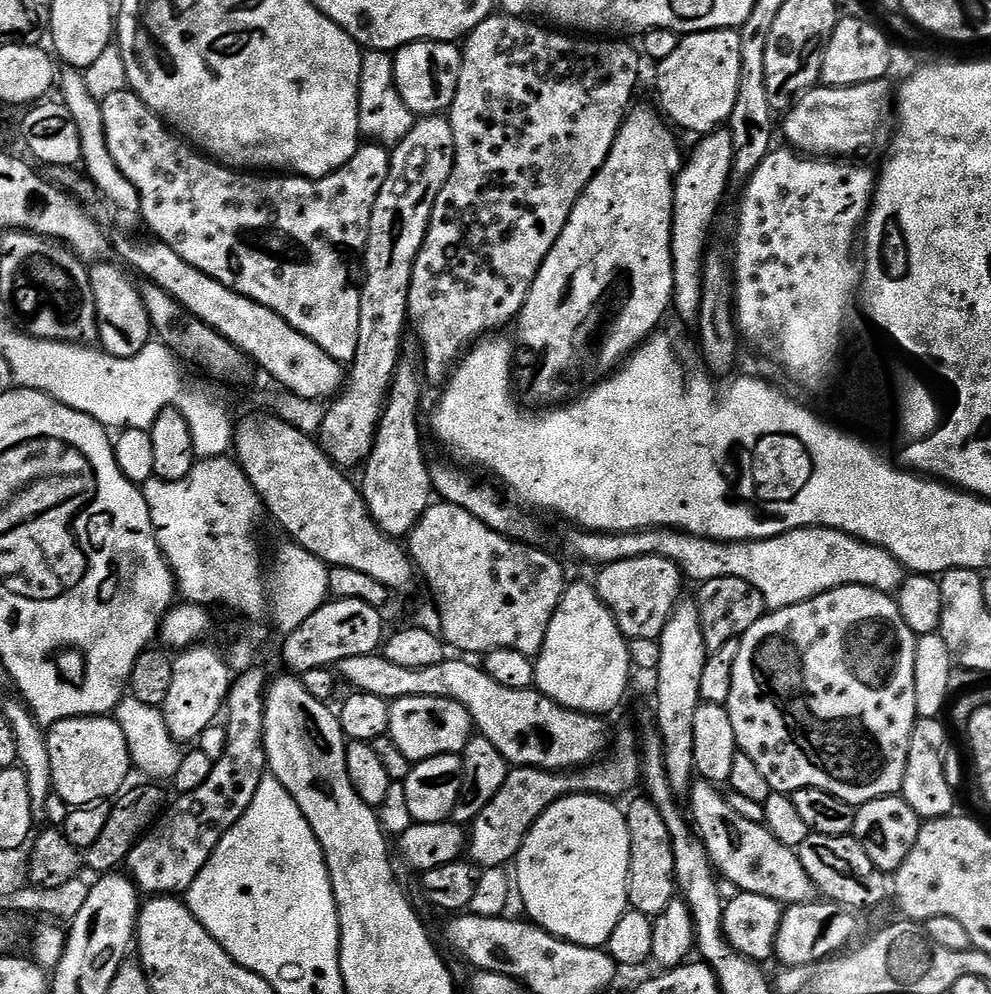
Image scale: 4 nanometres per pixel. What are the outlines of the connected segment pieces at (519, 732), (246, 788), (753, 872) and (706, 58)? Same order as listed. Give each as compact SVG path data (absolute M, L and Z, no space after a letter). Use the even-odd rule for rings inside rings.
M358 654L358 658L346 658L338 665L338 676L357 692L374 694L377 698L386 701L401 700L402 698L446 698L463 706L470 714L475 731L486 737L502 754L509 765L521 768L546 768L549 770L579 770L589 763L597 755L596 751L607 745L608 728L603 724L600 716L592 716L588 712L575 712L569 708L563 708L558 702L546 698L541 692L531 687L524 689L511 689L496 682L478 663L471 664L471 659L445 658L438 662L438 666L422 666L411 668L410 666L397 666L390 662L382 654Z
M259 666L248 668L233 679L224 707L227 742L222 758L213 761L208 778L198 788L179 795L177 801L163 811L157 824L140 838L129 853L127 871L143 893L185 893L223 834L238 822L250 806L267 771L264 746L267 685L268 677Z
M697 779L690 789L692 812L690 820L699 837L704 841L708 859L717 873L733 884L733 889L750 894L762 894L776 900L781 906L807 904L817 899L816 884L806 874L797 849L782 846L763 823L747 820L730 806L723 791L717 790L708 781Z
M719 28L709 32L689 32L681 39L674 54L659 61L655 68L656 92L660 95L659 111L673 125L676 123L695 134L707 134L727 125L734 102L738 100L738 82L742 78L739 31Z

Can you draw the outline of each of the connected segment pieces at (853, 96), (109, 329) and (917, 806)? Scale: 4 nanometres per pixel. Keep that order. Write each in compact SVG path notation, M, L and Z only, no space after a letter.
M887 79L858 86L830 88L817 86L804 92L783 113L784 136L795 151L817 158L852 158L867 144L876 144L884 136L884 119L890 116L894 88Z
M93 263L88 270L90 286L96 303L98 344L103 351L114 358L130 358L138 354L142 346L146 346L153 339L152 323L140 297L137 281L135 279L132 281L133 277L119 263L116 263L117 265L108 263Z
M917 719L910 738L910 754L906 758L906 774L899 795L920 816L921 821L937 820L953 815L957 811L956 796L948 781L948 768L944 765L944 751L948 748L948 732L944 729L943 719Z

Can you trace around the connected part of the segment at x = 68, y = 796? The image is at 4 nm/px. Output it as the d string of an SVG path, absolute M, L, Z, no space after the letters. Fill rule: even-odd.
M93 714L58 720L47 729L46 735L52 792L72 808L99 800L111 801L129 783L128 771L134 768L132 755L128 753L122 726L111 715Z

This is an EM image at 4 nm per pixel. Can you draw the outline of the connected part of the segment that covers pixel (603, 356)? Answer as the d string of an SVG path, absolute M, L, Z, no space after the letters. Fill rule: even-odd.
M640 108L629 111L625 115L623 124L616 131L614 144L604 165L594 174L594 178L586 186L586 190L576 200L574 210L550 254L542 262L526 300L520 308L520 313L515 317L517 345L524 347L524 356L530 363L536 364L536 381L532 384L532 396L544 402L564 402L573 394L587 389L589 386L601 381L609 375L627 357L636 351L649 336L661 327L660 319L672 308L672 290L674 288L674 266L672 265L672 207L674 206L674 167L672 159L676 156L676 140L668 133L669 125L655 111Z

